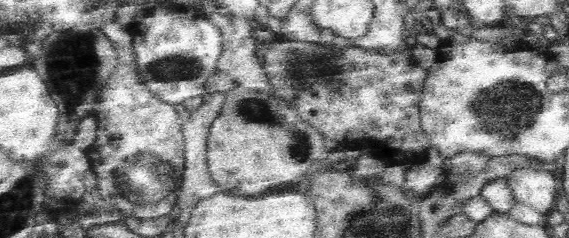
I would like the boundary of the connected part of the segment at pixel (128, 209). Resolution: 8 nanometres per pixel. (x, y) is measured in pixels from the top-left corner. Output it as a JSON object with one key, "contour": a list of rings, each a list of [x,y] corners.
{"contour":[[[115,20],[101,26],[101,31],[113,42],[117,52],[117,63],[110,72],[108,80],[100,88],[96,112],[98,136],[94,146],[86,154],[90,158],[91,170],[97,176],[96,191],[101,194],[101,202],[107,210],[112,210],[124,217],[135,216],[140,220],[150,220],[156,216],[166,216],[175,205],[185,165],[183,141],[183,116],[178,114],[174,105],[162,102],[142,82],[136,66],[136,53],[133,47],[131,28],[123,27]]]}

